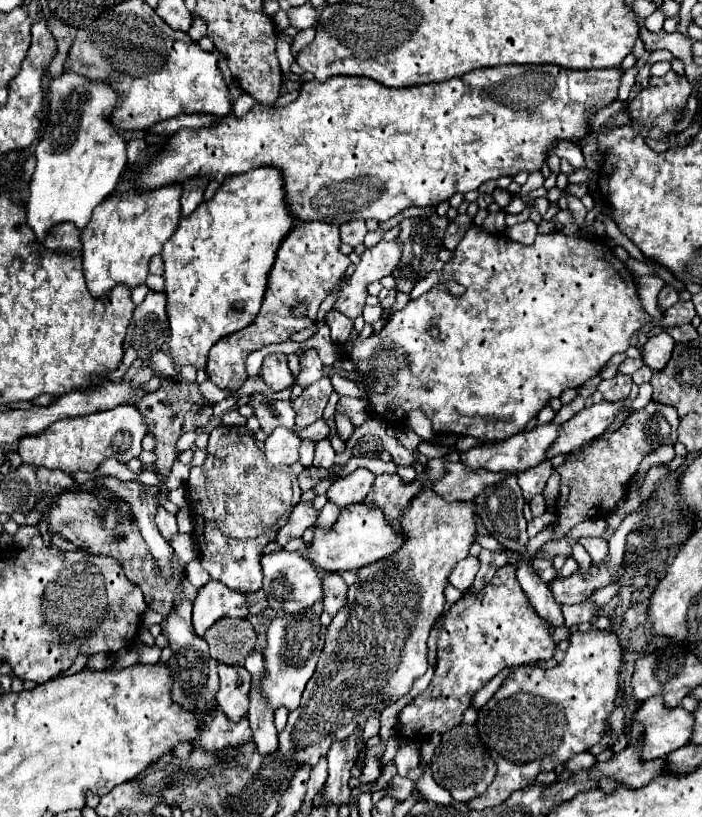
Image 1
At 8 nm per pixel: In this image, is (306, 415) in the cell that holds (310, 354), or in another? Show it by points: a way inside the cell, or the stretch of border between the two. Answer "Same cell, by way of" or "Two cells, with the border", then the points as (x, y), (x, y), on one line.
Two cells, with the border (303, 389), (306, 389), (307, 387), (309, 387), (309, 385), (312, 385), (317, 381), (320, 381), (324, 377)

